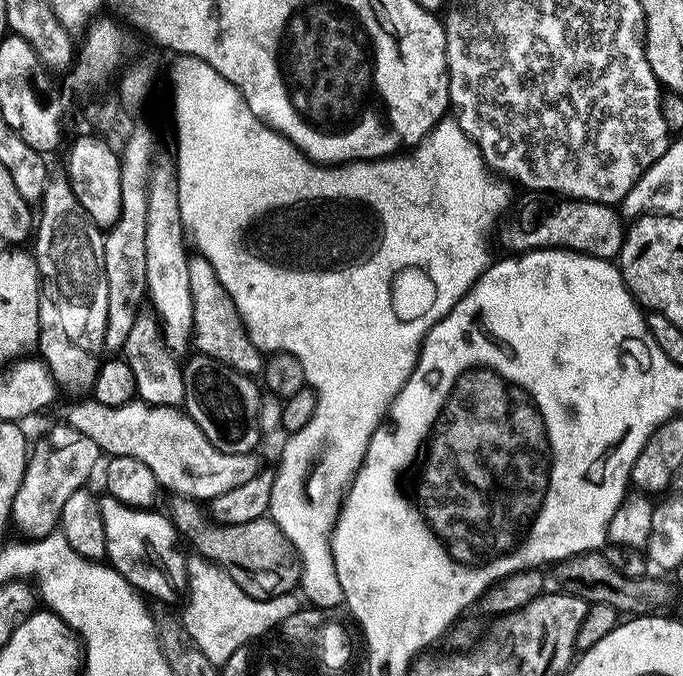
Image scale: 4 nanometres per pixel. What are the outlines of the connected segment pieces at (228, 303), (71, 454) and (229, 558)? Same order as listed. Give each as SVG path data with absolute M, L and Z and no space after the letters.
M192 254L188 258L188 270L193 306L192 344L195 351L230 366L235 372L255 377L263 369L265 357L252 344L248 331L244 329L243 318L238 314L230 294L226 294L226 286L222 286L222 282L218 282L218 274L214 274L214 266L210 266L205 256Z
M66 422L54 425L37 444L35 441L28 454L22 486L18 486L18 494L14 494L12 503L11 523L24 535L21 537L39 538L57 531L66 498L89 483L87 480L96 463L98 468L100 459L102 453L94 438L86 438L82 430L74 430Z
M176 498L171 501L170 519L177 533L193 544L195 551L218 565L249 596L266 599L268 596L286 595L299 585L302 565L298 550L282 534L282 530L267 515L254 522L217 524L206 521L206 512L197 501Z

